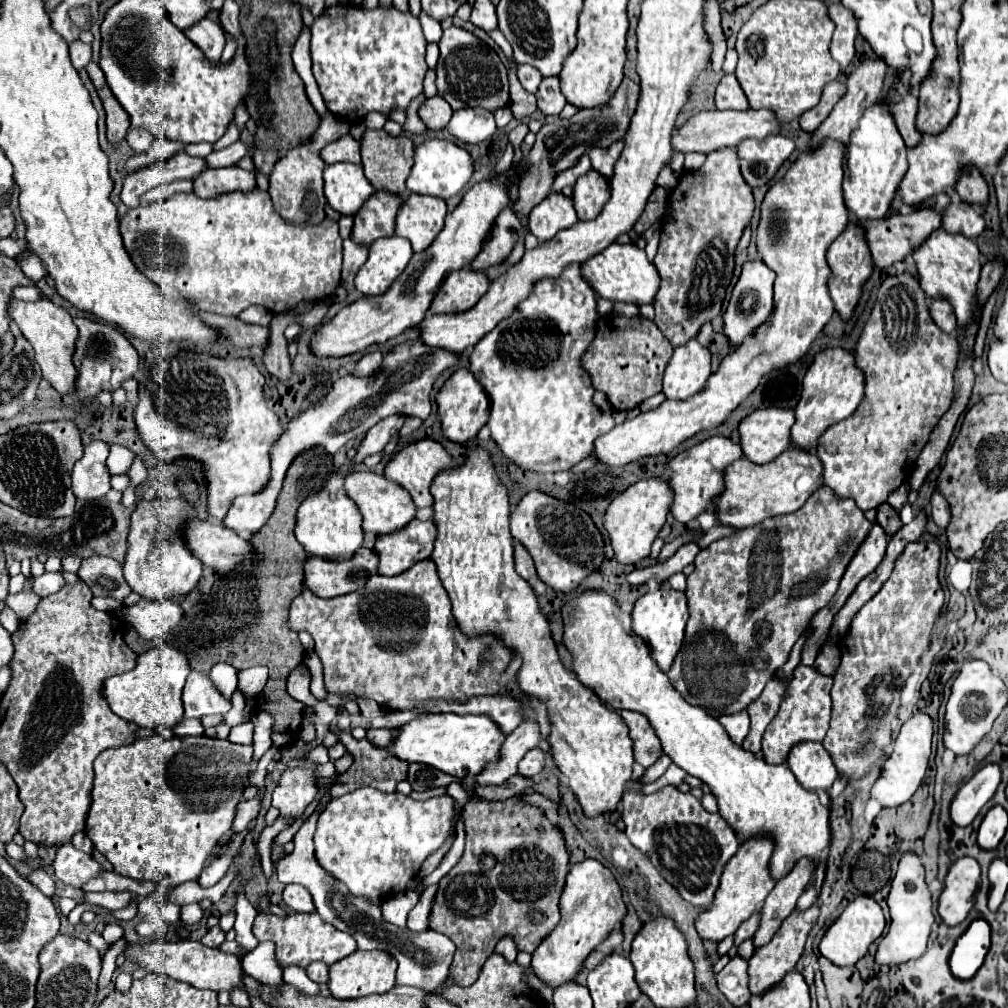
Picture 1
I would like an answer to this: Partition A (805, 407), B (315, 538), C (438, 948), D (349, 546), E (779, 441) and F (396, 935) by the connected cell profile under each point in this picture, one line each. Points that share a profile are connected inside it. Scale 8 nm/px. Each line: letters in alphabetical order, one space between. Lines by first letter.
A
B D
C F
E

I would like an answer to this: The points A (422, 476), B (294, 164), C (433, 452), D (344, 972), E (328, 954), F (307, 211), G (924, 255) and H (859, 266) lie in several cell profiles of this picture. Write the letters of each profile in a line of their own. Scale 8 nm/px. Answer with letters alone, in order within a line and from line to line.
A C
B F
D
E
G
H

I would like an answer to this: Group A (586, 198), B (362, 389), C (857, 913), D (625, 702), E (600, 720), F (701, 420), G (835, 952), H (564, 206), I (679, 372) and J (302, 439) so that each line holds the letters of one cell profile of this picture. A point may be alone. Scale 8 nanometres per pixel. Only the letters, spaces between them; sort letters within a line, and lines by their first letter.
A
B J
C G
D
E
F
H
I

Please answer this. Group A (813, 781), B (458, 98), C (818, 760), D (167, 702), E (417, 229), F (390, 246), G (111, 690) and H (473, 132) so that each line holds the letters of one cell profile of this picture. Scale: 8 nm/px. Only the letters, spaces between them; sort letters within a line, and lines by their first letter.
A C
B
D G
E
F
H

